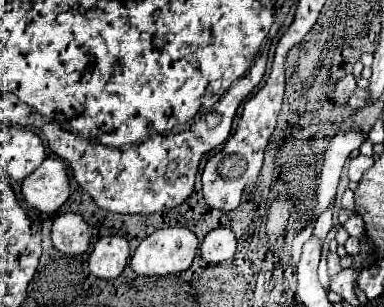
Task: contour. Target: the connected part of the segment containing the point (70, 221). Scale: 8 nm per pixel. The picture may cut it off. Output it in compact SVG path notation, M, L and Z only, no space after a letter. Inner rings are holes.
M60 214L52 226L52 244L58 252L68 256L84 254L90 246L92 234L80 214Z

